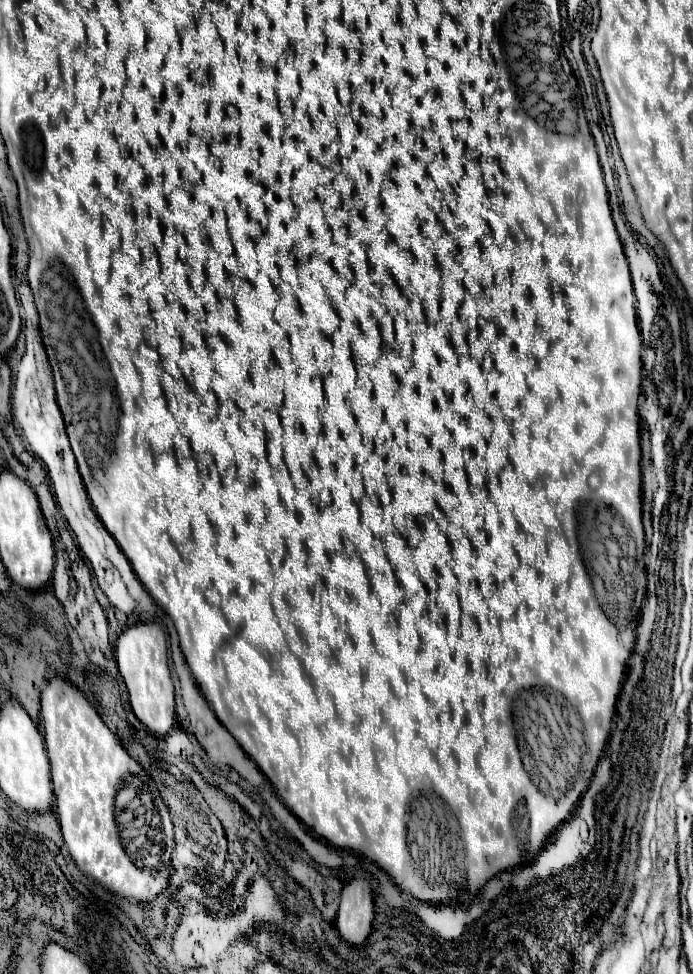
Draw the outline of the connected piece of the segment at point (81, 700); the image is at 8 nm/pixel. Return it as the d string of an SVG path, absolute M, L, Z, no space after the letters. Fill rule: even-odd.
M52 678L42 692L42 724L52 764L56 814L72 860L86 876L98 880L110 892L140 902L152 902L168 886L166 866L170 866L170 854L174 848L174 824L170 812L154 810L156 806L154 800L150 804L150 796L144 800L136 798L136 806L132 804L134 800L128 800L126 790L138 788L134 786L134 780L142 776L142 768L128 756L120 740L110 732L86 696L68 680ZM130 774L136 776L130 778ZM122 778L128 780L122 782ZM163 864L157 870L140 868Z

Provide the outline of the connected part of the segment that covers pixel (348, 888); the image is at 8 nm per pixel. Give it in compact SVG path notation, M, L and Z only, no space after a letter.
M354 878L342 890L336 928L346 942L360 946L372 930L372 920L374 920L372 886L364 878Z

